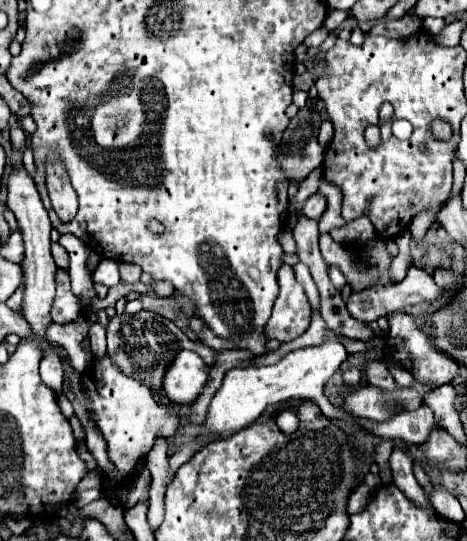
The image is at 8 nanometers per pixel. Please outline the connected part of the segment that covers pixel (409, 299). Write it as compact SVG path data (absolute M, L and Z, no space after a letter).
M412 266L406 274L406 278L394 286L378 286L378 288L370 288L370 290L362 290L362 292L352 292L346 306L352 318L362 320L362 322L376 322L380 316L394 312L402 306L412 306L412 304L422 304L422 302L434 302L438 298L444 296L444 290L432 280L430 274L426 274L424 270L418 270L416 266Z

